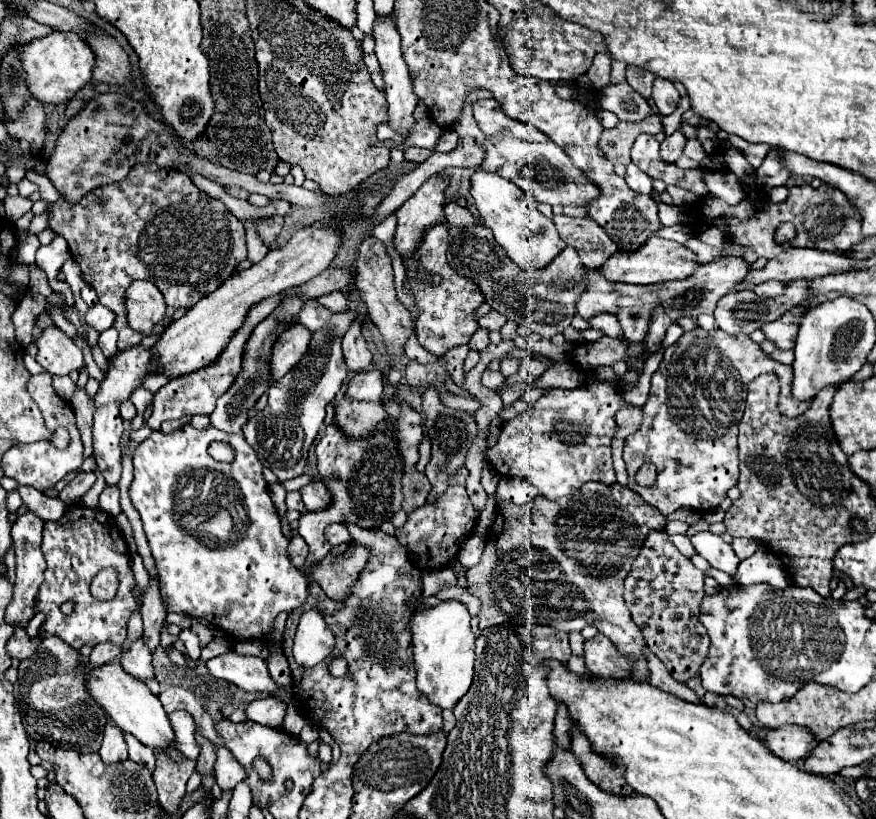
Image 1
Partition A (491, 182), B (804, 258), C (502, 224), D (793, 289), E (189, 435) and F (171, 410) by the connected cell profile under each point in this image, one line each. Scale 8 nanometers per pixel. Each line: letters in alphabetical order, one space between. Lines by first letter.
A C
B
D
E
F

